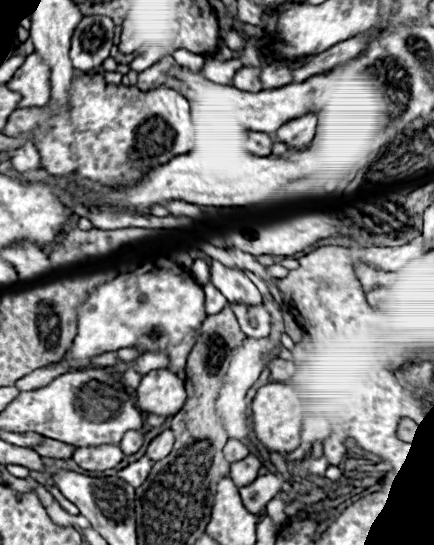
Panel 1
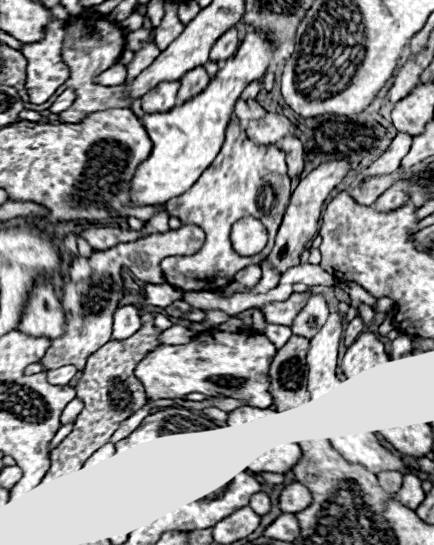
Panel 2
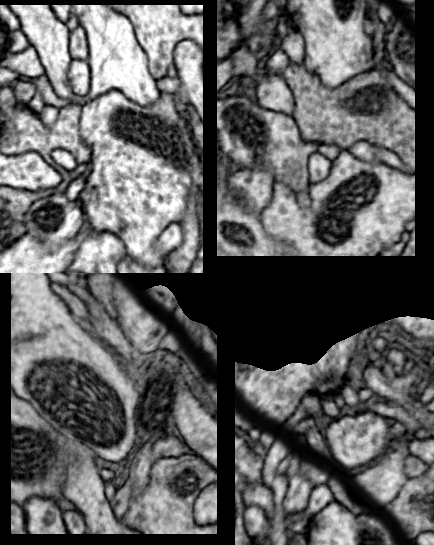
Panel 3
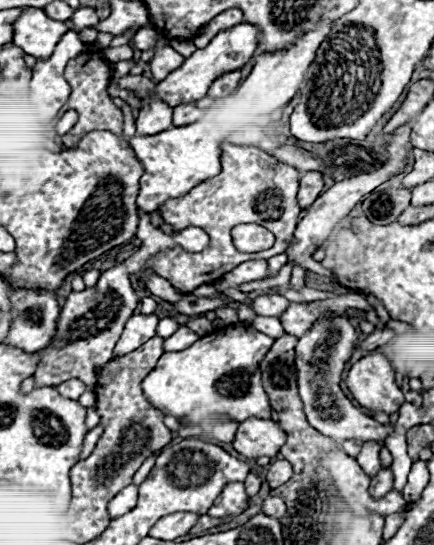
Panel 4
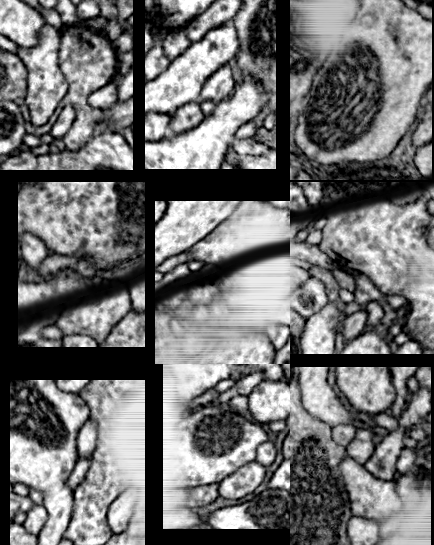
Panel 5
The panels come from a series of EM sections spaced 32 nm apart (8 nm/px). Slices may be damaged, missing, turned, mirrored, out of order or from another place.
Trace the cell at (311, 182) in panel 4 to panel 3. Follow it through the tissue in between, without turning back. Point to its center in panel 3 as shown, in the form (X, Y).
(171, 446)

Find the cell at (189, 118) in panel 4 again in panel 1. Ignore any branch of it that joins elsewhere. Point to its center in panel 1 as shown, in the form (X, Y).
(255, 145)

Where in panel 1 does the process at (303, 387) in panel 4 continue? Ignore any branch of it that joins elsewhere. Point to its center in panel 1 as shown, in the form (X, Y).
(247, 366)

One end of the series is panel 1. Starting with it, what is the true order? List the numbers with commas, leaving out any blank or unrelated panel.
1, 5, 2, 3, 4

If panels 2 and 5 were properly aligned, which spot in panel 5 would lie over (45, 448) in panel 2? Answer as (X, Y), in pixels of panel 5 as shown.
(69, 483)

